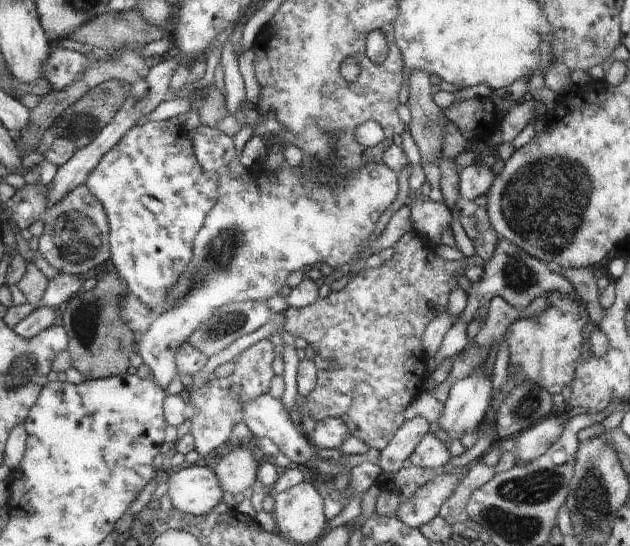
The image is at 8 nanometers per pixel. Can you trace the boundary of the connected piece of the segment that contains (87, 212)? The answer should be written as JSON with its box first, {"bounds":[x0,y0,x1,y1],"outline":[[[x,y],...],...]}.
{"bounds":[39,185,113,276],"outline":[[[88,185],[77,187],[61,202],[54,203],[44,217],[44,223],[39,251],[60,272],[82,276],[113,259],[109,211]]]}

